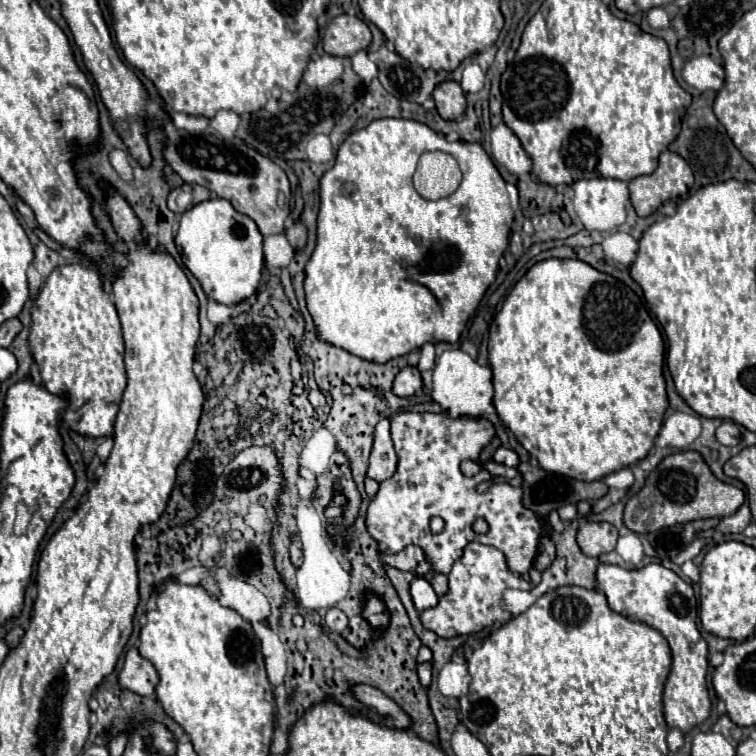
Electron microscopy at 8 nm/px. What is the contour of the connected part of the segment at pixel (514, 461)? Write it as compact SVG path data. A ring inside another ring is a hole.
M500 446L500 448L494 452L492 460L494 460L496 464L504 464L504 466L518 466L518 456L516 456L516 452L510 450L510 448L504 448L504 446Z

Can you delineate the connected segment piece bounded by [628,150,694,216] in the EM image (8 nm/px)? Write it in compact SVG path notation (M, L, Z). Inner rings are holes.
M664 150L654 174L628 182L630 200L638 216L650 216L662 202L686 194L694 184L690 166L676 152Z

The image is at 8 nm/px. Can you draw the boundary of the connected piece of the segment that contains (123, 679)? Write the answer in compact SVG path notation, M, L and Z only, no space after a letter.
M132 646L126 652L124 668L118 674L118 682L138 696L154 696L158 680L160 680L160 676L156 672L156 668L146 658L142 658L140 652Z

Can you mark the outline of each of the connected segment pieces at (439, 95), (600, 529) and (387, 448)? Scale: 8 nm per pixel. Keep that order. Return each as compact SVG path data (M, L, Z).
M444 80L438 84L432 92L432 98L436 102L436 110L444 120L456 120L466 110L466 96L458 82Z
M584 522L578 528L576 542L586 556L598 556L616 548L618 530L608 522Z
M384 418L378 422L378 426L374 430L374 446L370 452L366 476L376 482L388 480L390 476L394 476L396 464L398 464L398 456L394 452L392 440L390 440L390 422Z

